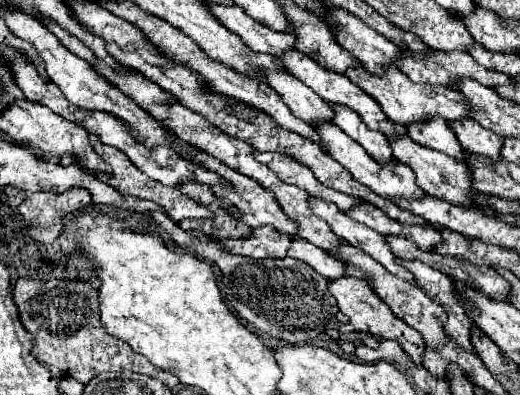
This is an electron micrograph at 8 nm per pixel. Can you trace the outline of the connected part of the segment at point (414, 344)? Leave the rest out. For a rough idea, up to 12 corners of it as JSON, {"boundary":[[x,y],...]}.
{"boundary":[[357,278],[329,282],[353,330],[395,338],[419,366],[425,342]]}

